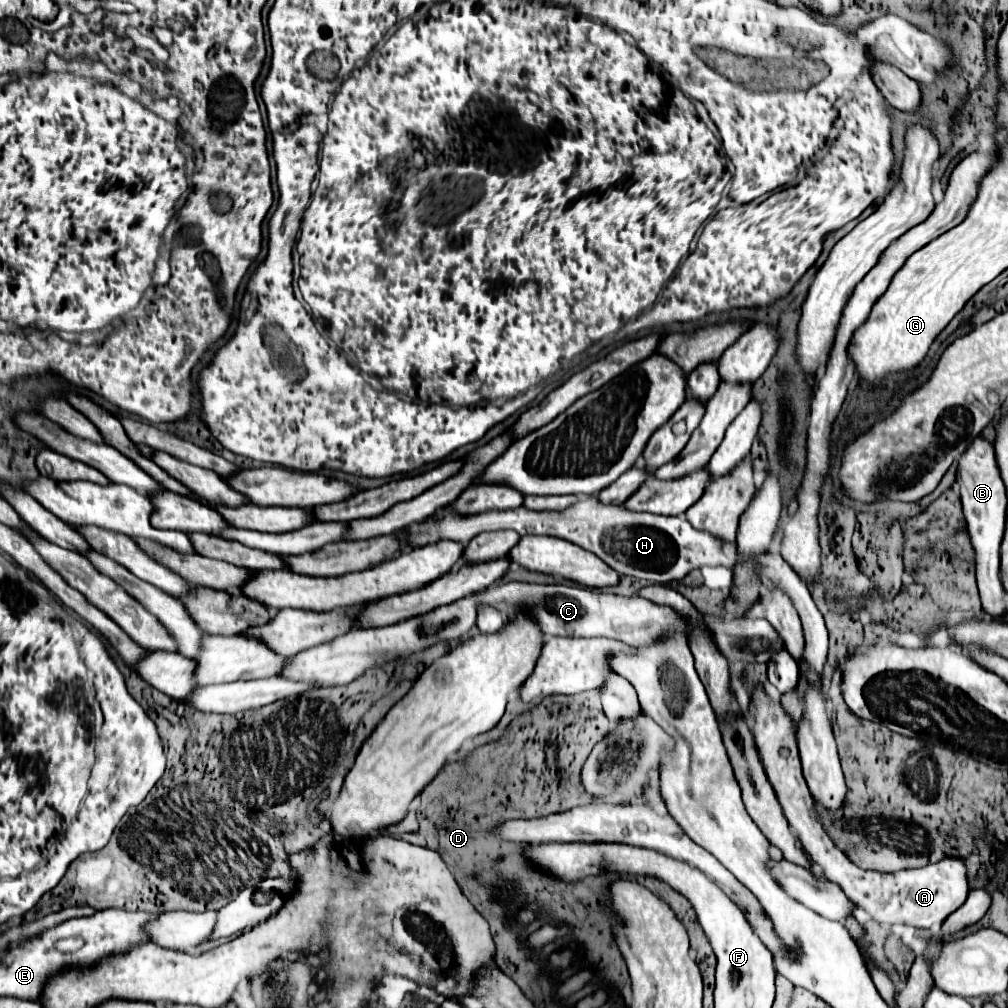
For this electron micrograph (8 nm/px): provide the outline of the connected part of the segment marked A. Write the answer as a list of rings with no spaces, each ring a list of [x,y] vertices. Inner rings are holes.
[[[758,689],[752,697],[750,711],[756,717],[754,735],[758,751],[764,757],[764,769],[766,775],[776,791],[776,797],[784,809],[784,815],[794,831],[794,835],[800,839],[804,851],[810,855],[814,863],[818,863],[826,875],[828,881],[834,881],[846,897],[854,903],[854,907],[866,911],[880,923],[888,925],[912,925],[920,929],[936,929],[942,925],[942,921],[954,913],[968,897],[968,879],[966,879],[966,867],[958,859],[944,859],[934,865],[926,865],[924,869],[908,869],[898,873],[876,873],[876,871],[864,871],[856,867],[828,837],[828,833],[822,829],[822,823],[818,821],[818,815],[814,811],[814,799],[808,791],[808,785],[802,777],[796,737],[790,727],[790,717],[784,713],[782,705],[772,701],[762,689]]]

